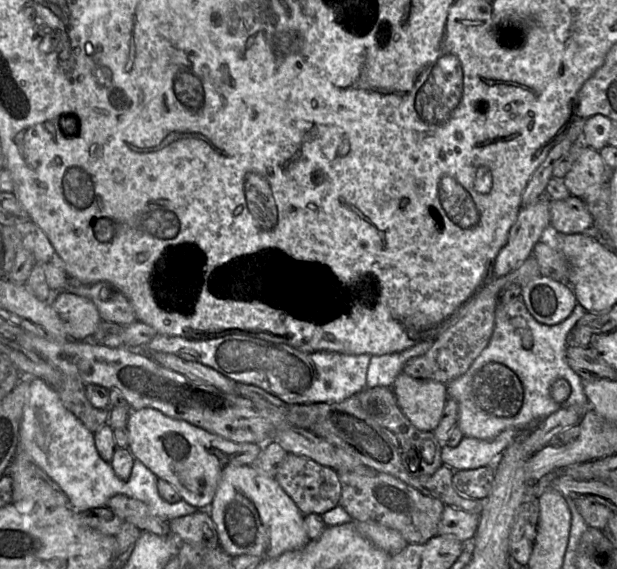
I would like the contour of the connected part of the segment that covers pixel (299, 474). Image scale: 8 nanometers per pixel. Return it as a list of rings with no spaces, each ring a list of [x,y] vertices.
[[[288,453],[281,463],[275,479],[303,515],[322,515],[334,509],[340,503],[342,487],[337,472],[307,457]]]

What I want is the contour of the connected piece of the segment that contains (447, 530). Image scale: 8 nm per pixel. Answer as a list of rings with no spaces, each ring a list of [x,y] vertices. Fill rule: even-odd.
[[[445,505],[438,526],[438,535],[451,536],[463,543],[474,539],[480,515]]]

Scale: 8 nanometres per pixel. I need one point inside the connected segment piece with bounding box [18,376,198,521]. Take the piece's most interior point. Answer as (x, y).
(54, 438)

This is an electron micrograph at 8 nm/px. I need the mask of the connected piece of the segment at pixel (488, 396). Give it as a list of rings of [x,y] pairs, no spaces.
[[[496,362],[484,365],[475,374],[472,392],[480,407],[497,417],[515,416],[522,408],[524,400],[524,391],[518,376],[507,366]]]

